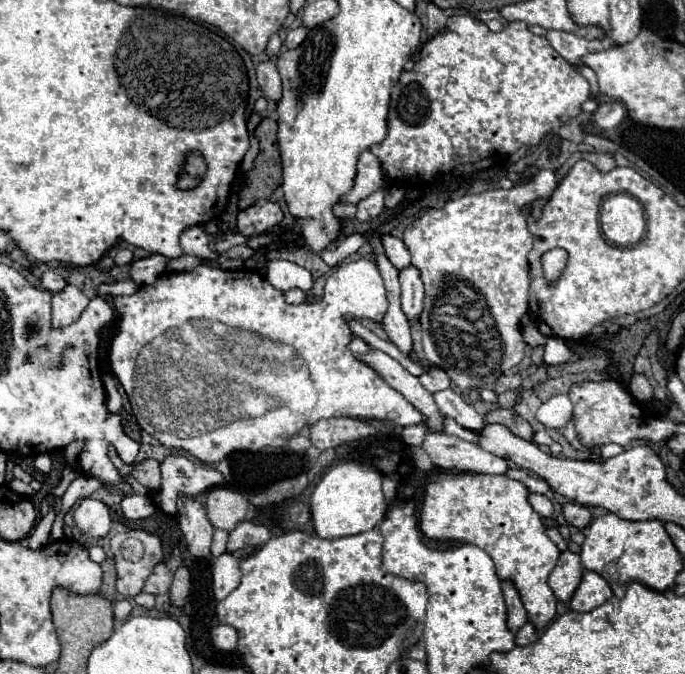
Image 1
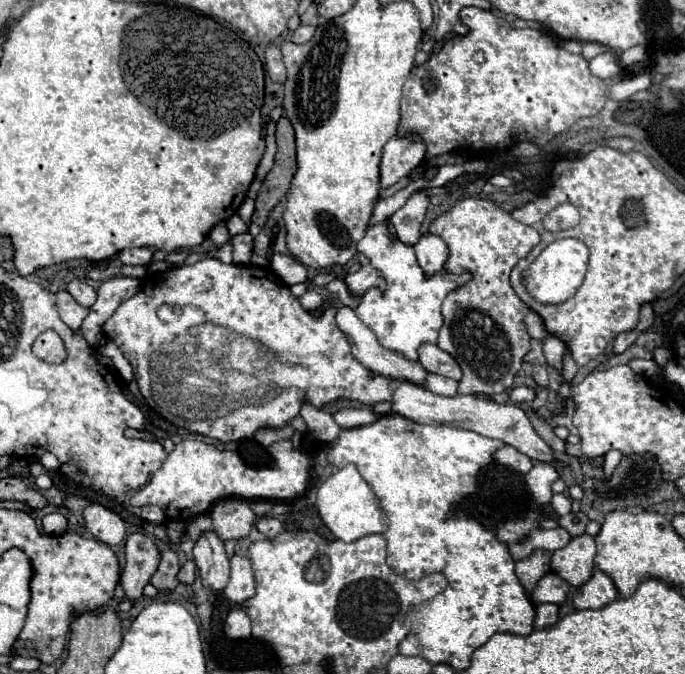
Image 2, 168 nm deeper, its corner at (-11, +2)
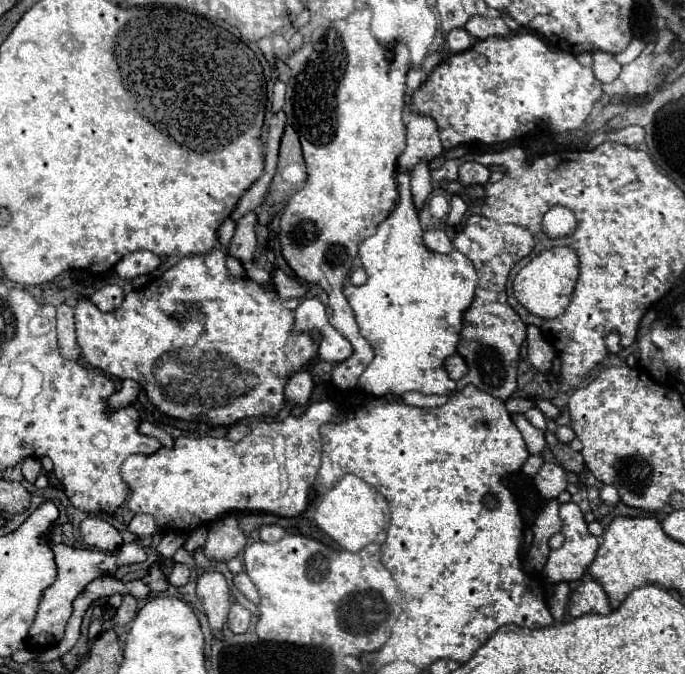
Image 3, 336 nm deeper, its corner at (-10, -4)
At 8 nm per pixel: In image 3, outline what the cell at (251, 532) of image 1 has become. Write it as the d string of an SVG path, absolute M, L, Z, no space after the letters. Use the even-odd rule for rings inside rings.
M263 525L263 527L259 529L259 537L261 537L261 541L267 541L267 543L279 541L283 535L285 535L285 529L279 527L279 525Z

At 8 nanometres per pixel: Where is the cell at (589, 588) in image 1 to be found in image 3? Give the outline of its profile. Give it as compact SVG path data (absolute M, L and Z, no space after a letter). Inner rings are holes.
M589 579L589 581L583 581L573 593L571 593L571 599L569 599L569 613L573 617L581 617L581 615L587 615L587 613L597 613L597 615L609 615L611 613L611 605L609 605L609 599L603 591L603 587Z

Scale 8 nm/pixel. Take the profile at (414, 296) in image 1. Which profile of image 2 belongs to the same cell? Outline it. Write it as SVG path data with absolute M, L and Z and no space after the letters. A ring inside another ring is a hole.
M426 233L420 237L420 241L414 245L414 249L416 249L416 261L418 261L420 269L424 269L424 273L428 273L428 277L432 277L432 273L440 273L446 257L448 257L448 247L440 237Z

